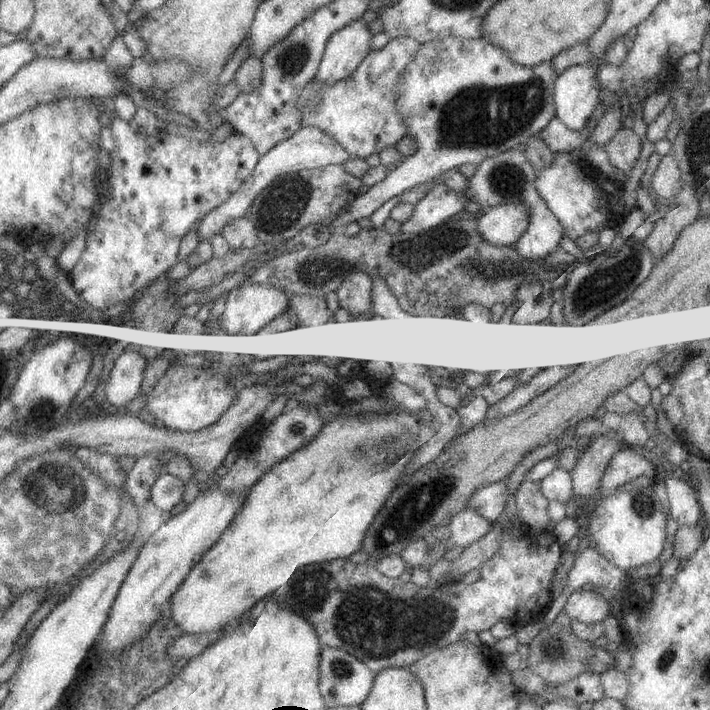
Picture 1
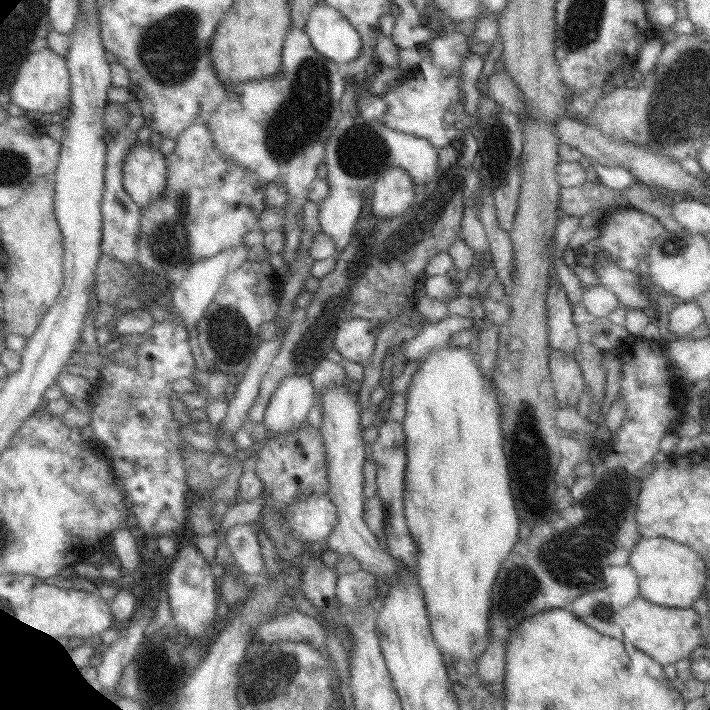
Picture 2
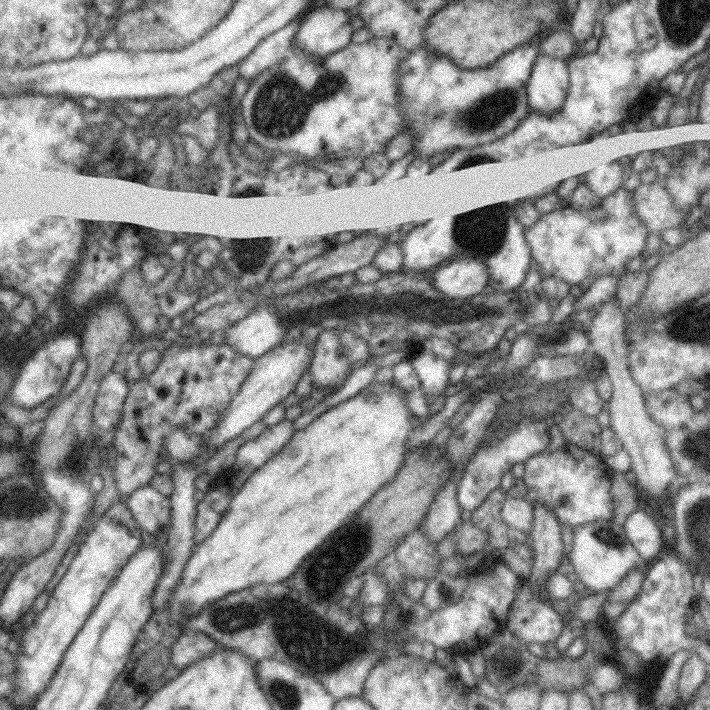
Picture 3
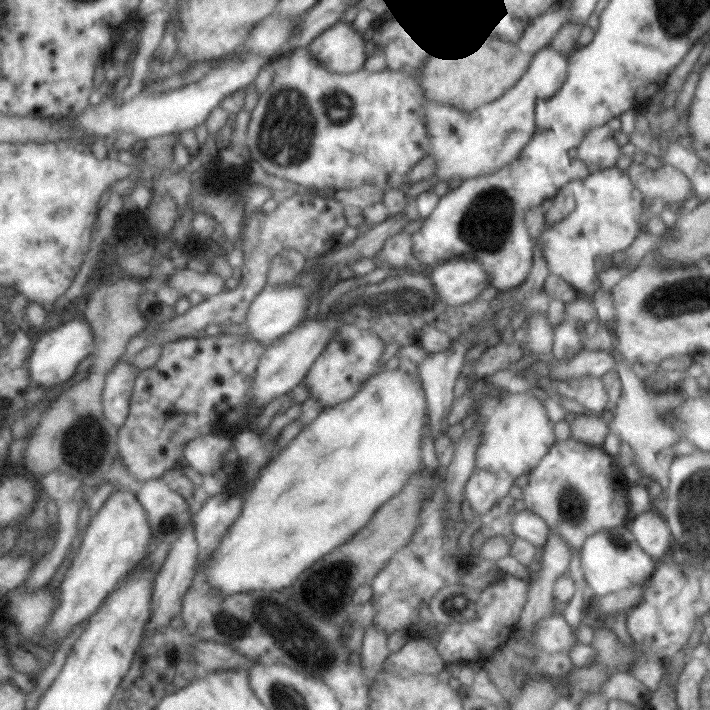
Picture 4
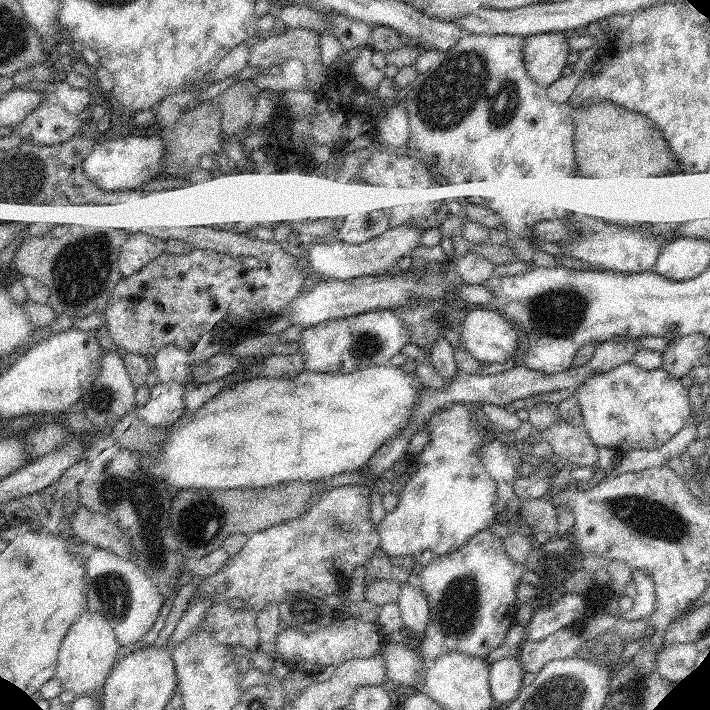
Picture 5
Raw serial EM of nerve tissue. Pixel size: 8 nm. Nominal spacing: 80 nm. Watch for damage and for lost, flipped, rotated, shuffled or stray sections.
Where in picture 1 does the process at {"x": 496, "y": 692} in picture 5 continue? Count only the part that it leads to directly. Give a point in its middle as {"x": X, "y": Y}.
{"x": 684, "y": 508}

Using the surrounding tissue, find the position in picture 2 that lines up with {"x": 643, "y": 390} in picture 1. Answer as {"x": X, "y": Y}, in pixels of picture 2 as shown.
{"x": 577, "y": 174}

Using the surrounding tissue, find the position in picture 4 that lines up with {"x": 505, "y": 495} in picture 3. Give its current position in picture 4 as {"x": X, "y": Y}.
{"x": 509, "y": 503}

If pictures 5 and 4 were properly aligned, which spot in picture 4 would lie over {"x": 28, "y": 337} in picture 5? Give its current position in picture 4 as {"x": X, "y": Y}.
{"x": 80, "y": 523}

